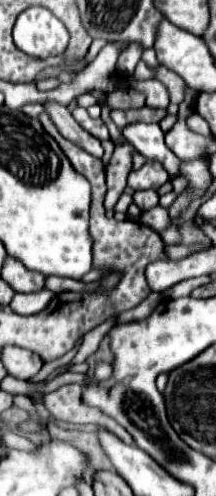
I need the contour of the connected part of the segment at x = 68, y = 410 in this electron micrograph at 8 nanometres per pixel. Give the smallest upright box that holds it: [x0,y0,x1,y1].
[45,385,135,445]

